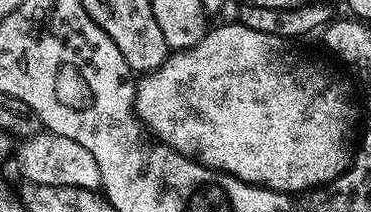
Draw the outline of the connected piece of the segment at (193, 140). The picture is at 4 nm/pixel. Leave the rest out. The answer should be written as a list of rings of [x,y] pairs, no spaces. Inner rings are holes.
[[[222,23],[218,27],[211,26],[206,35],[188,51],[174,51],[164,65],[155,71],[143,74],[136,83],[136,109],[139,118],[157,135],[163,142],[182,152],[183,155],[197,157],[201,162],[215,168],[230,172],[237,179],[246,183],[257,183],[264,187],[270,187],[274,191],[288,191],[301,193],[312,191],[316,187],[324,187],[333,179],[343,175],[346,168],[352,162],[352,143],[350,138],[354,135],[354,107],[350,104],[350,91],[342,79],[337,79],[330,71],[309,63],[304,56],[292,48],[286,47],[287,40],[281,35],[269,35],[260,33],[256,29],[248,29],[242,23]]]

